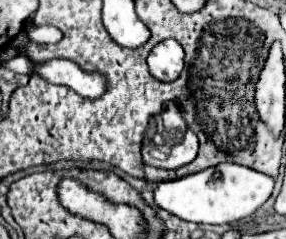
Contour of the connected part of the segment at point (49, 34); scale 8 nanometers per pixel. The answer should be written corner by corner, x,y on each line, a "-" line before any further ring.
33,21
25,25
25,33
27,33
27,39
33,41
33,43
47,43
47,41
61,41
63,33
57,29
57,27
51,27
51,25
35,25

